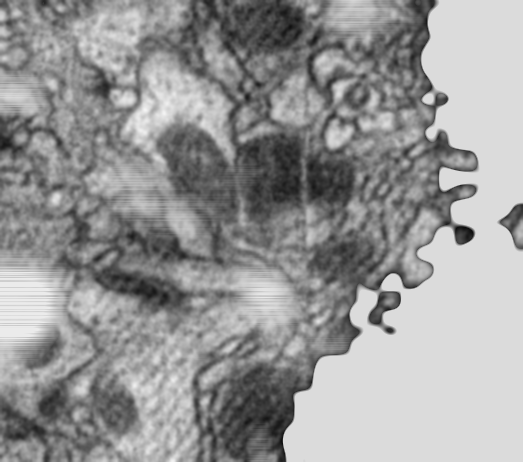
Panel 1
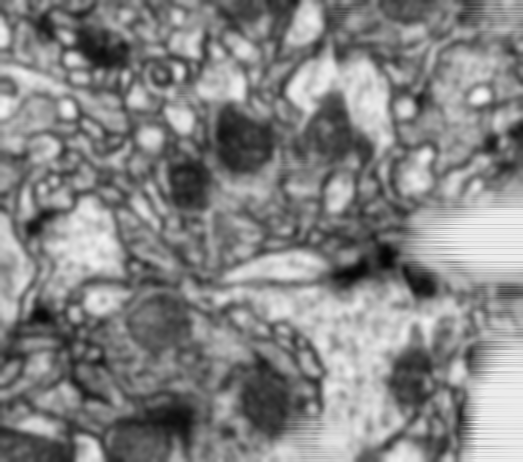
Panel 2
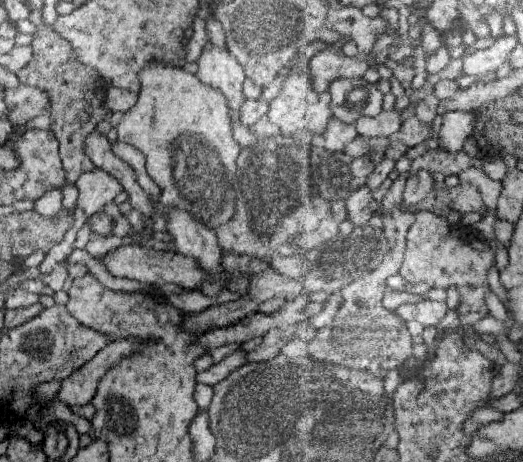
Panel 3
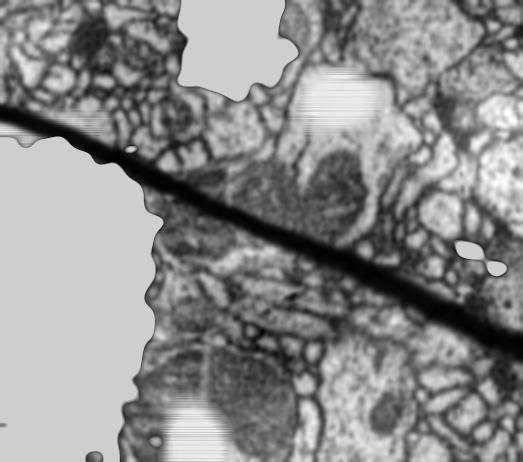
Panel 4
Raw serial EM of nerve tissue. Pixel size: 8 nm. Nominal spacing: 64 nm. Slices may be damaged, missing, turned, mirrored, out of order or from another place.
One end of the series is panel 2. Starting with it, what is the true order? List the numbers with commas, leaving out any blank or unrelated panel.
2, 1, 3, 4

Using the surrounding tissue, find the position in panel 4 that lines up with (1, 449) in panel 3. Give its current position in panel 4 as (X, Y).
(511, 433)

